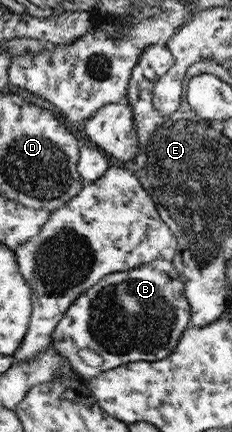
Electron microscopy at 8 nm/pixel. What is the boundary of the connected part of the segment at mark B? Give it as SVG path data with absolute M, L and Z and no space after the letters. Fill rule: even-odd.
M157 259L138 266L136 269L111 273L96 285L85 290L56 324L55 332L52 334L52 347L69 360L77 373L85 379L91 379L104 371L116 369L127 363L155 362L171 356L185 329L191 326L191 316L191 304L187 299L187 284L183 276L173 262L167 259ZM83 348L97 352L103 358L103 364L97 367L87 365L79 356L79 350Z

